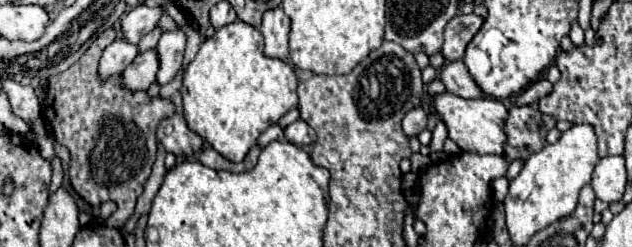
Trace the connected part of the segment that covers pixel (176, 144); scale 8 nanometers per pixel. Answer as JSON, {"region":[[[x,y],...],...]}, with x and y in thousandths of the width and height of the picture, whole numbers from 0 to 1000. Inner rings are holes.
{"region":[[[286,449],[252,498],[248,563],[267,619],[293,644],[305,644],[321,595],[321,563],[296,514],[296,490]]]}

